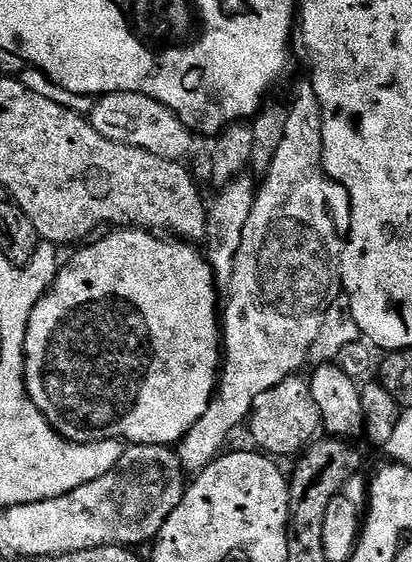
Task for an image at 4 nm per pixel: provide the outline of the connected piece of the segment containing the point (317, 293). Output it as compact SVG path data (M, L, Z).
M302 79L298 85L298 90L294 93L295 101L289 102L286 110L286 122L284 123L284 140L280 142L280 148L276 150L276 159L272 159L272 163L268 167L268 171L261 178L260 184L257 186L254 195L254 206L252 207L252 215L248 215L248 223L244 227L244 239L240 242L240 251L236 251L236 271L232 271L232 287L228 291L227 299L224 301L224 356L220 361L220 376L216 382L216 388L213 397L210 399L208 411L204 411L204 415L200 419L196 419L196 423L182 438L177 446L176 452L178 458L182 460L182 468L187 474L197 475L203 469L208 468L211 463L227 448L226 440L230 437L230 432L237 427L238 424L245 422L250 415L250 408L256 403L259 395L264 395L264 391L272 391L272 387L276 387L276 383L280 383L284 379L295 376L299 372L298 369L302 364L306 365L312 343L315 342L320 332L320 325L324 320L324 313L331 306L332 301L343 292L342 287L342 251L344 248L344 237L338 234L338 229L334 226L334 221L330 218L330 205L334 205L339 200L343 200L344 194L326 175L326 168L322 166L322 108L320 107L320 99L316 95L314 86L309 80Z

